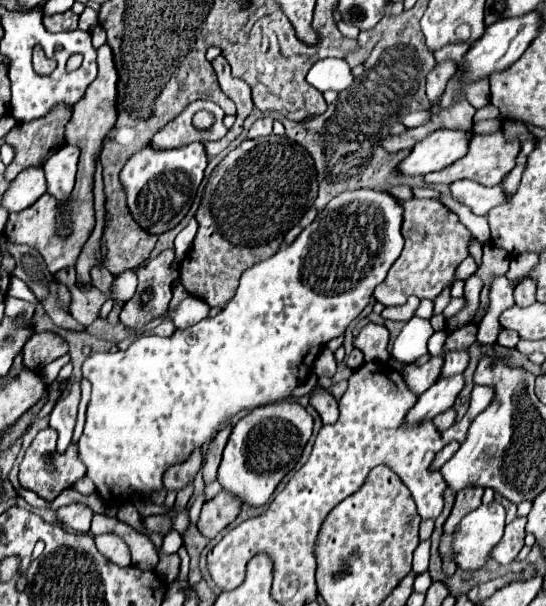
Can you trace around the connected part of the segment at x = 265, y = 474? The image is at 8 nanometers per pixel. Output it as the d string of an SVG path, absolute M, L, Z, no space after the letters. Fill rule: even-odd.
M297 402L259 406L243 416L229 436L219 466L219 482L225 492L237 496L253 508L267 504L283 476L297 464L307 440L311 438L313 418Z

